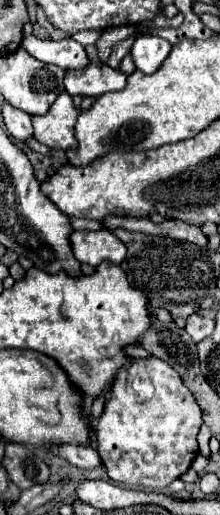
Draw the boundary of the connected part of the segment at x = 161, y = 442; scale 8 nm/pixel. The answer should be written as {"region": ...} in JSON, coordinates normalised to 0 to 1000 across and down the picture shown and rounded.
{"region":[[[709,691],[600,699],[582,715],[536,718],[500,777],[445,816],[445,878],[518,936],[745,955],[900,885],[891,843],[909,827],[909,788],[782,711]]]}

